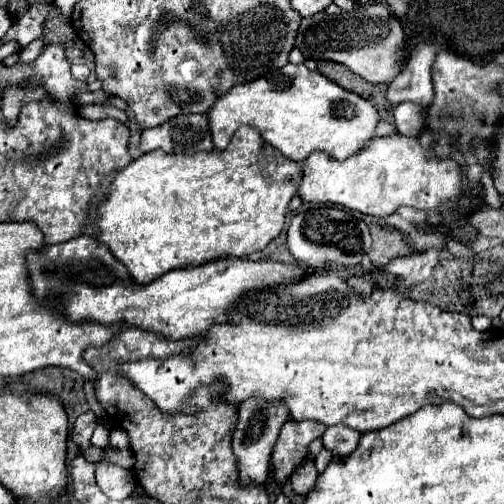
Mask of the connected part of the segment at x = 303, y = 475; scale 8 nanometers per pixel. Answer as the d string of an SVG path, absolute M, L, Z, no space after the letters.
M306 460L300 468L296 468L290 476L290 486L294 494L304 496L306 492L310 492L310 488L314 488L314 480L318 478L314 460Z

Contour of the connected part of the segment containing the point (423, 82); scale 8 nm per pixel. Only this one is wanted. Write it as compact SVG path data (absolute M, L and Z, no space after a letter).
M418 44L412 50L410 62L400 72L396 80L388 86L388 102L390 106L398 106L402 102L414 102L418 106L428 106L434 100L432 88L432 64L436 60L438 46L434 44Z

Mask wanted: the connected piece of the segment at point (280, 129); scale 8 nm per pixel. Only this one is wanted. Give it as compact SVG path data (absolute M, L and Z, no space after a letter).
M286 64L280 70L260 76L258 80L230 88L228 92L224 92L216 98L214 106L210 106L208 118L210 118L210 134L212 134L212 142L214 142L216 150L224 150L230 142L230 136L240 126L246 124L246 126L256 128L266 142L270 142L276 150L280 150L284 156L288 156L290 160L296 160L296 162L306 160L308 154L312 154L316 150L326 152L328 156L336 158L336 160L346 160L348 156L358 152L370 138L374 138L374 128L380 120L378 110L368 100L364 100L362 96L358 96L354 92L340 88L338 84L334 84L332 80L322 76L320 72L308 70L304 64Z

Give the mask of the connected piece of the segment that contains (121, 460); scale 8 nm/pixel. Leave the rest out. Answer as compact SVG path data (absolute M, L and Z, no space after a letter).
M126 448L126 450L116 450L116 452L106 450L104 458L110 460L110 462L114 462L114 464L120 464L120 466L126 468L126 470L134 466L134 454L132 454L128 448Z

